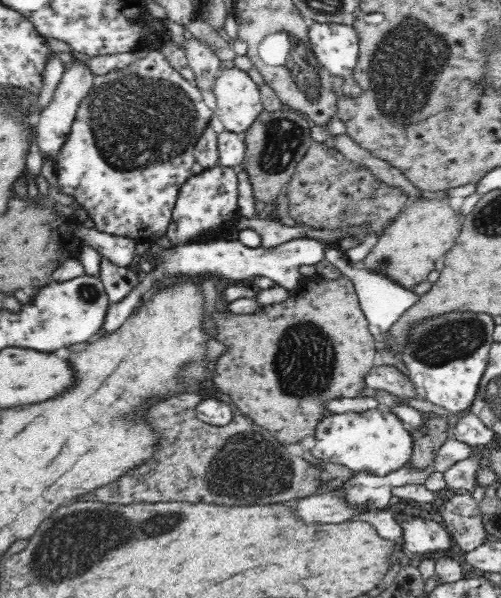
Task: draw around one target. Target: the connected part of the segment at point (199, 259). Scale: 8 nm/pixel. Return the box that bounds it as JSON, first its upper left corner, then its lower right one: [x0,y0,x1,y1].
[103,237,364,333]

